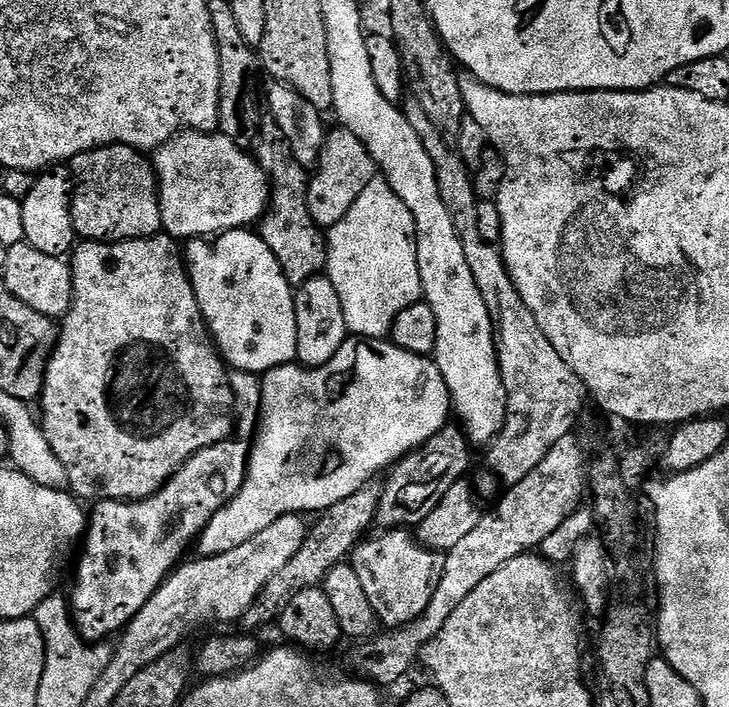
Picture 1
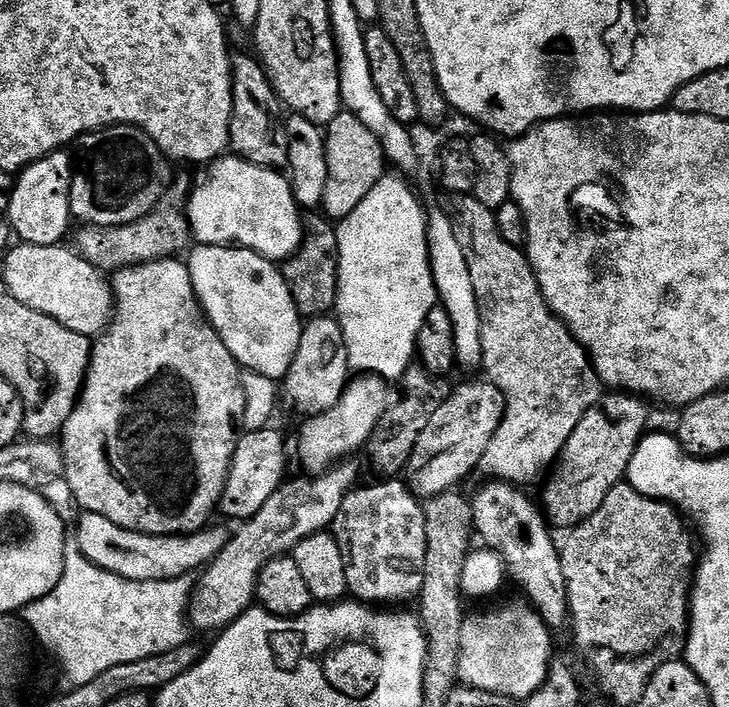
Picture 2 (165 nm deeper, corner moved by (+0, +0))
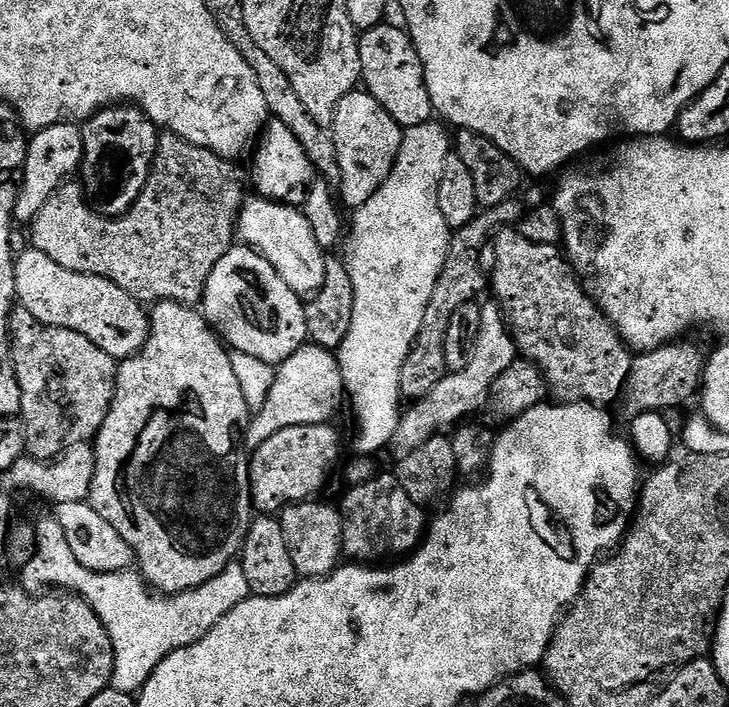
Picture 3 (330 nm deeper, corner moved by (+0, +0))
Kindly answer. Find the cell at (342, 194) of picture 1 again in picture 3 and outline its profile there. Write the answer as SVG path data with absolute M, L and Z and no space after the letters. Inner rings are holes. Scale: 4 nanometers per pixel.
M357 90L346 94L346 98L338 102L330 131L338 150L338 194L343 207L348 207L349 210L361 208L366 202L370 202L370 198L374 198L382 182L390 178L390 170L402 146L404 129L398 122L394 122L394 118L390 118L390 114L386 114L386 110L382 110L382 106L378 106L376 99L367 90Z

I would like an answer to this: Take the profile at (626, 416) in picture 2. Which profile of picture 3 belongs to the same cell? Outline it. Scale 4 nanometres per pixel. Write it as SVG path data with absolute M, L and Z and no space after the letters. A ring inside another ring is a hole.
M684 342L663 344L661 348L655 348L653 352L641 352L633 359L632 372L624 384L622 393L622 405L624 404L629 417L637 416L643 412L660 412L668 410L664 408L676 408L679 404L686 403L691 396L693 399L699 393L700 381L704 378L705 353L700 353L700 348L696 344L682 343Z

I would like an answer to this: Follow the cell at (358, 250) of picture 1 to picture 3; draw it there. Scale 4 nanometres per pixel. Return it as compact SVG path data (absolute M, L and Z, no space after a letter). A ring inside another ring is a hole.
M435 119L427 120L422 126L405 128L390 178L382 182L370 202L355 209L353 216L356 217L350 220L352 237L348 240L346 263L350 282L354 286L354 310L350 318L350 334L346 334L338 350L338 359L346 404L352 407L352 416L356 419L356 441L352 448L360 458L371 457L371 452L390 444L396 437L396 427L400 425L402 415L402 362L406 362L406 354L410 354L412 344L418 338L418 330L422 330L426 306L446 262L450 229L446 218L442 218L442 210L438 210L438 186L442 182L446 158L454 148L447 131L449 129Z

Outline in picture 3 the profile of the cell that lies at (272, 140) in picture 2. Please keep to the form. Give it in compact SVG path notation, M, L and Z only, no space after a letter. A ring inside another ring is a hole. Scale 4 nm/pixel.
M269 119L255 148L251 153L253 172L250 172L251 187L252 184L256 187L255 195L279 204L302 206L306 202L306 194L310 194L318 177L310 158L306 158L306 150L302 150L294 133L287 126L282 126L282 122Z

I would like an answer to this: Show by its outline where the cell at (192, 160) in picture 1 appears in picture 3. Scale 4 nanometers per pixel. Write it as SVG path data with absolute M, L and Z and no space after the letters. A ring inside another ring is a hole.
M263 198L245 199L240 210L238 236L247 247L260 253L266 262L270 262L270 266L274 266L290 290L298 294L315 294L323 286L326 252L318 246L314 233L310 231L310 222L306 222L299 207Z

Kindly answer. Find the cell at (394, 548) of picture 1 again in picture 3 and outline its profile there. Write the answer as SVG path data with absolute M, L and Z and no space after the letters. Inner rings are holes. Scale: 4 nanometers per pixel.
M395 475L375 476L353 483L344 501L338 504L342 518L344 556L361 566L407 557L419 548L420 541L426 535L425 509L410 500Z

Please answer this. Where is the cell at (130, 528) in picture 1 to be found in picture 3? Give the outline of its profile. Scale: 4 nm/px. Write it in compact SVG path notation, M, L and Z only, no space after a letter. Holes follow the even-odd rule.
M331 423L311 424L310 426L290 426L286 430L278 430L266 442L255 445L248 462L248 481L252 491L252 507L260 514L279 514L289 504L298 504L311 500L324 488L332 467L340 460L340 436L332 429Z

